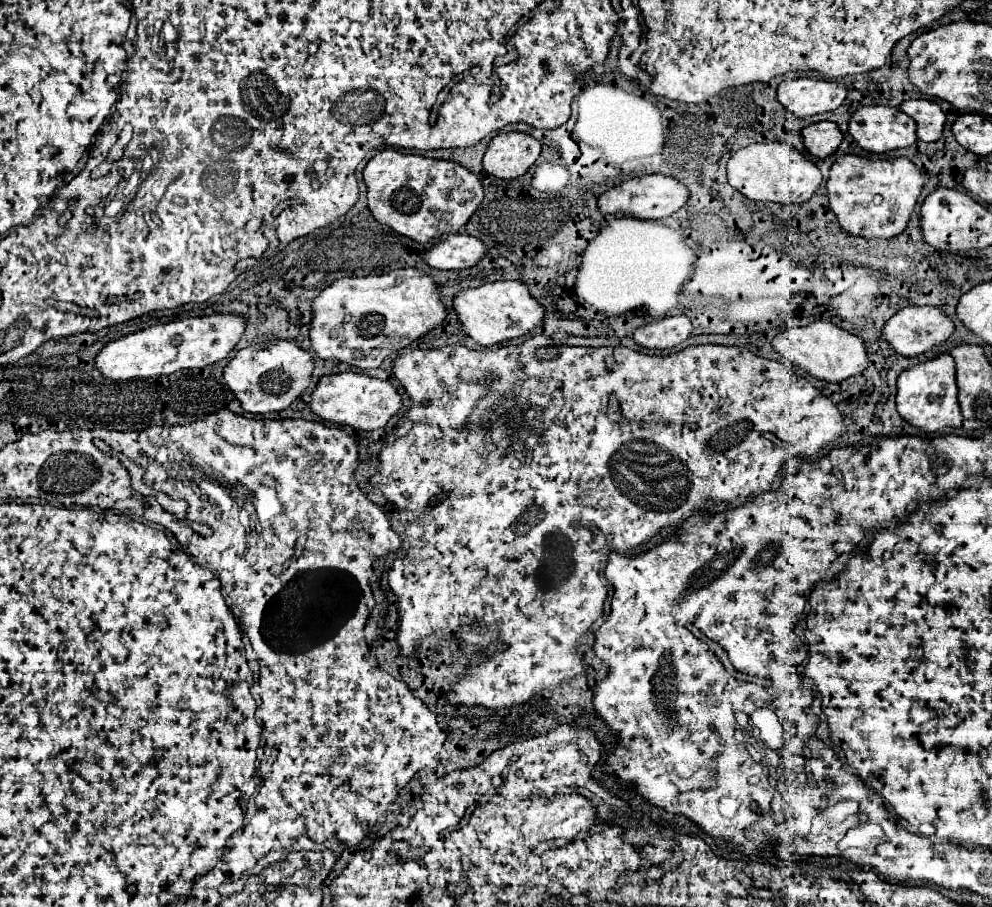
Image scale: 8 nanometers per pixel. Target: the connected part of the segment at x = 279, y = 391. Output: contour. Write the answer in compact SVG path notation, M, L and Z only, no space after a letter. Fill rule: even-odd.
M268 341L240 349L228 361L224 369L224 379L246 413L266 415L292 405L310 387L312 369L312 355L300 349L294 341Z

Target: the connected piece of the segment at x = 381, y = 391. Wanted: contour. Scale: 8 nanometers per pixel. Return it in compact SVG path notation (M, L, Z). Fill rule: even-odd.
M346 371L324 375L312 393L310 407L318 417L330 423L348 425L356 431L374 431L384 427L390 421L390 417L394 417L402 409L402 397L390 381L374 379L356 371Z

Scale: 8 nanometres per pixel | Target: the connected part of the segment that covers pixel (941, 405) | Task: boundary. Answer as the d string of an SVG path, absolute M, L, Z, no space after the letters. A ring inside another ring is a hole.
M940 353L938 357L908 367L898 377L898 413L914 427L926 433L940 433L946 429L962 427L962 413L958 405L958 387L956 387L956 369L950 353Z

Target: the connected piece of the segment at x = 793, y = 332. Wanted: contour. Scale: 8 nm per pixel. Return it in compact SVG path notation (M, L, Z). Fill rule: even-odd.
M816 321L806 327L788 327L786 331L778 333L772 341L772 347L782 353L786 359L790 359L794 365L800 369L808 371L810 375L824 379L824 381L844 381L856 373L862 373L868 367L868 357L866 357L866 347L864 341L834 323L826 321Z

